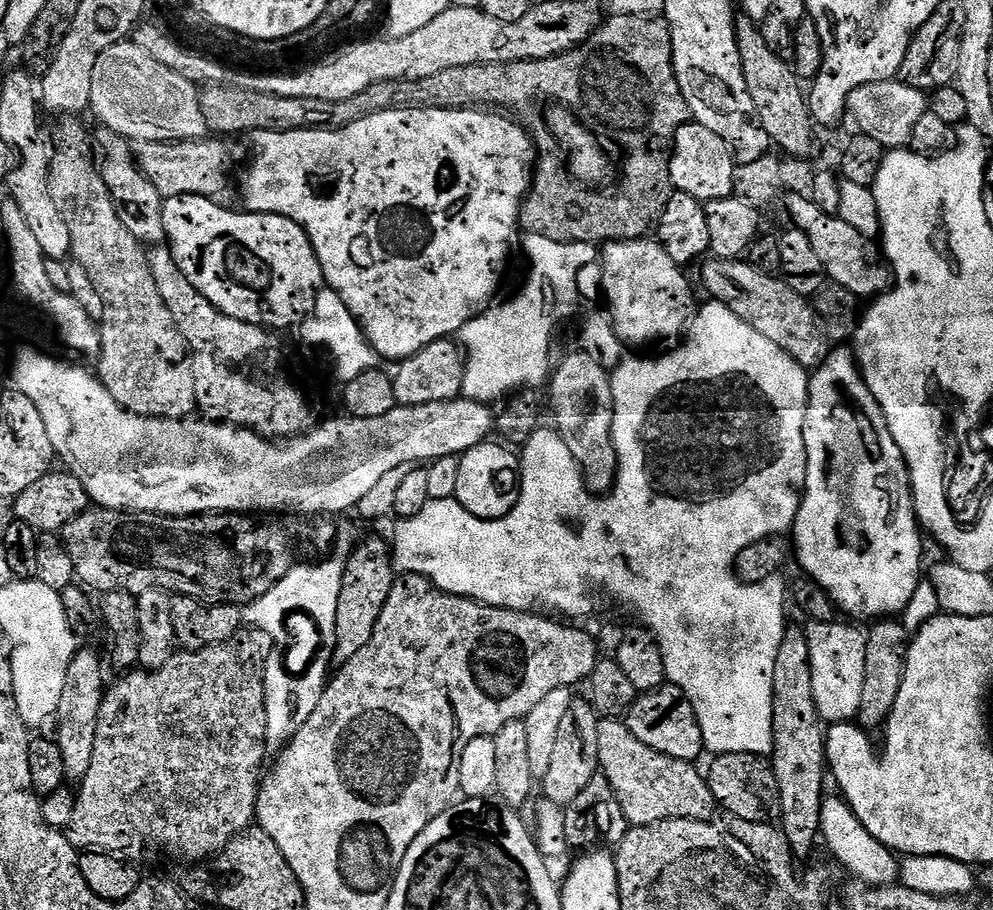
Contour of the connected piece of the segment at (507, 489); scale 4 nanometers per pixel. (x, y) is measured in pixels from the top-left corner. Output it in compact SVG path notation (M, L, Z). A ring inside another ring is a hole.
M485 442L468 449L459 457L458 490L454 499L471 516L483 520L501 520L520 497L520 456L503 443Z

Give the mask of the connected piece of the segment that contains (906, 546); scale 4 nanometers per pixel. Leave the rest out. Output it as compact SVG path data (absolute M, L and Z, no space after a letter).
M833 347L829 351L828 357L809 375L804 441L806 442L806 482L794 525L794 533L796 532L794 556L795 559L796 556L800 559L800 564L804 567L803 575L807 579L813 580L836 603L837 609L843 615L845 612L848 615L845 617L851 618L853 621L868 620L867 622L875 622L881 618L899 617L922 581L920 563L924 560L925 537L922 535L921 525L916 518L916 505L912 503L912 483L908 477L908 467L904 461L904 455L902 450L898 450L898 442L894 442L894 438L890 434L888 423L874 398L874 394L866 386L857 357L851 347Z

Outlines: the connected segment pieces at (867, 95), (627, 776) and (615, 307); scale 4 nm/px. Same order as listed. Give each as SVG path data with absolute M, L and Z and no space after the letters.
M898 78L858 86L848 95L847 115L857 124L859 135L874 138L885 150L900 150L911 141L918 118L930 110L930 100L921 89L904 84Z
M620 718L601 719L598 726L598 758L600 772L608 779L608 784L616 792L616 801L620 804L620 816L628 819L632 826L653 824L663 820L710 820L713 819L718 805L712 796L705 773L696 769L695 763L678 758L666 758L666 754L658 754L658 750L650 750L643 742L638 742L634 734L630 734L627 723Z
M655 239L613 240L603 245L598 263L602 273L602 296L608 299L612 323L625 345L672 340L689 327L694 307L692 288L684 277L685 269L676 264Z

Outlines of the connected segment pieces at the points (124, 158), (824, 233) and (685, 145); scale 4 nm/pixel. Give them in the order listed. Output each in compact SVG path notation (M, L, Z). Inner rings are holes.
M100 126L97 129L94 132L94 147L98 153L100 173L110 190L110 198L114 202L118 218L122 220L122 226L130 232L132 237L139 240L141 245L155 245L157 243L155 240L161 239L164 233L164 223L162 222L164 200L160 191L136 165L134 150L129 140L109 128Z
M792 192L783 197L782 205L788 211L791 223L806 238L810 238L814 251L818 253L818 259L826 270L828 280L838 286L846 286L850 294L857 298L875 298L883 296L888 291L894 280L894 273L882 251L881 245L876 240L868 240L850 222L838 216L831 216L820 209L813 202L811 195L800 192Z
M689 122L676 131L670 158L670 178L675 191L690 194L702 202L721 200L733 195L737 167L732 147L722 138L718 138L714 130L706 130L706 126Z

